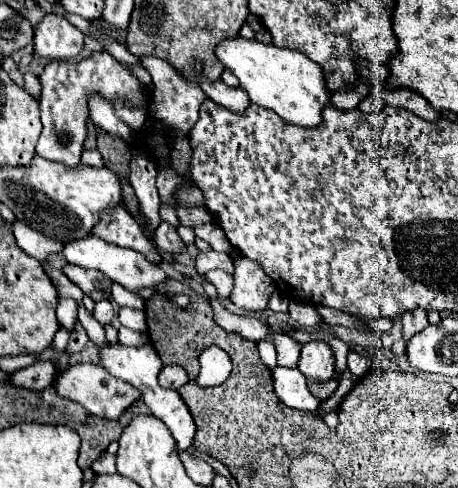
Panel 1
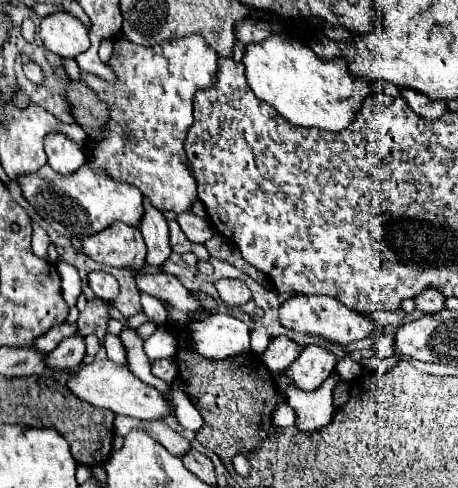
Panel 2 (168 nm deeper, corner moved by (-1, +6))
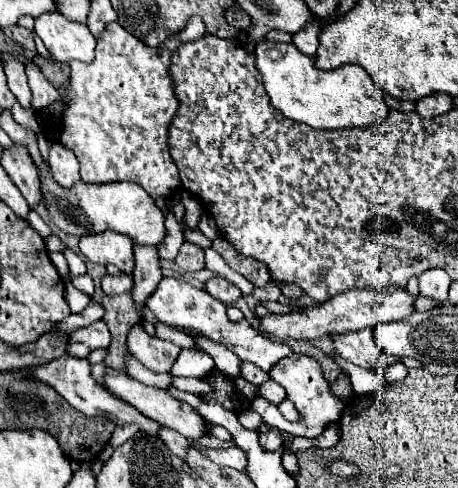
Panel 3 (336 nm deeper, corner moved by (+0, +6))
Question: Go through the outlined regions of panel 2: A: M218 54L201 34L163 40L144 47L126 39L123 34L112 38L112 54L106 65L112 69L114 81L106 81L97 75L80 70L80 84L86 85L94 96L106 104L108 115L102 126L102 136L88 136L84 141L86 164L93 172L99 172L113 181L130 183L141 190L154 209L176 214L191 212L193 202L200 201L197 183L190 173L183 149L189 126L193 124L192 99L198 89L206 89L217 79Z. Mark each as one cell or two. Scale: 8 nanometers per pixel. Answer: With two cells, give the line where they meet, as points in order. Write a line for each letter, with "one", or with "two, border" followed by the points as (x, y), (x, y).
A: one

